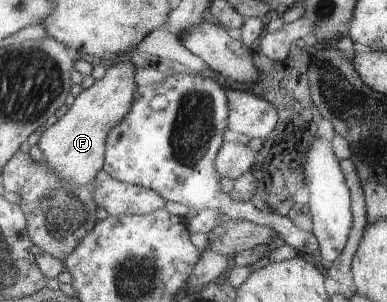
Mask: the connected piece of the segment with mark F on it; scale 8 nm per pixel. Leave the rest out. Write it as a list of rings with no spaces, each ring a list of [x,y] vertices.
[[[130,61],[109,63],[106,75],[79,94],[63,117],[52,121],[40,132],[39,148],[58,177],[72,181],[74,185],[88,185],[97,180],[105,165],[108,133],[124,121],[136,99],[137,71]]]

